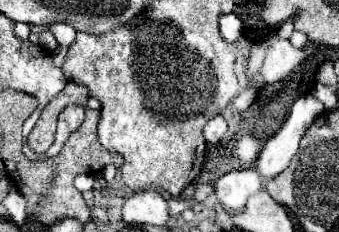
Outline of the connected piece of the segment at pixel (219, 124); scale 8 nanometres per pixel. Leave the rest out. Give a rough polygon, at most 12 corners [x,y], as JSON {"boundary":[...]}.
{"boundary":[[224,116],[208,120],[204,138],[208,144],[218,144],[226,134]]}

